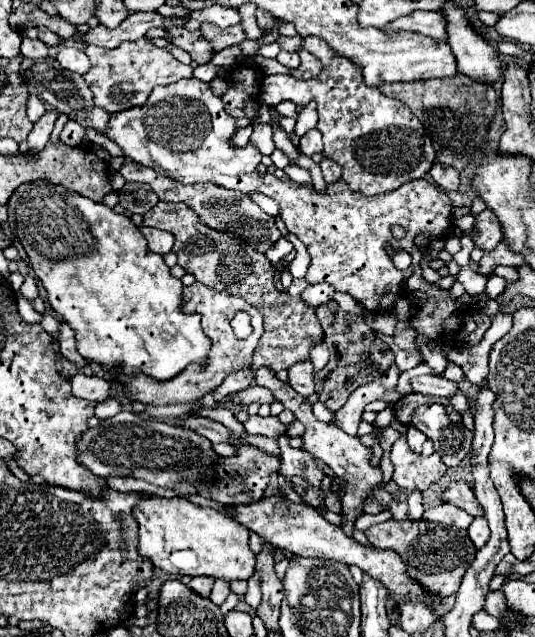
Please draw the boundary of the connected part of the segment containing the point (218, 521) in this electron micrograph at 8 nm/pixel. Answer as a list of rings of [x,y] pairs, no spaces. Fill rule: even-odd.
[[[143,495],[141,501],[133,507],[133,517],[139,523],[139,555],[147,557],[155,567],[171,575],[209,575],[233,579],[249,579],[255,571],[255,555],[249,549],[249,529],[239,521],[211,509],[191,503],[187,497],[159,497]]]

